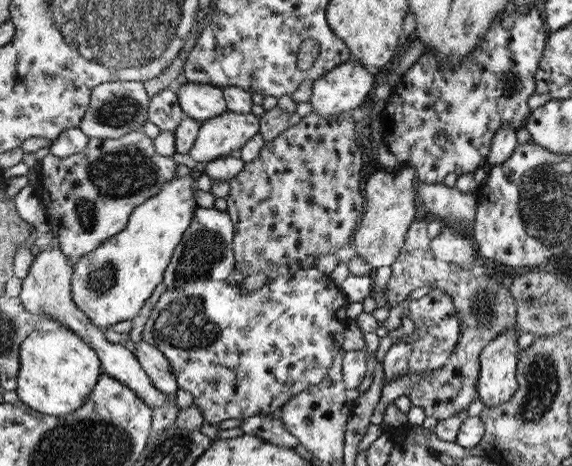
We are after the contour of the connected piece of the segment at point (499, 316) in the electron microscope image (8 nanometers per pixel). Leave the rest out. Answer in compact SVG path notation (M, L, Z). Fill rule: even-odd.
M427 220L415 221L407 232L407 246L399 252L396 263L391 265L392 274L385 294L391 307L398 306L408 295L424 285L440 288L452 296L456 316L460 324L458 345L448 361L435 370L427 371L425 378L408 390L407 396L414 407L421 407L426 417L437 420L450 418L454 413L466 410L470 403L479 399L479 373L482 370L482 351L503 331L518 325L518 309L509 289L499 284L495 272L476 277L470 269L437 258L430 251Z

